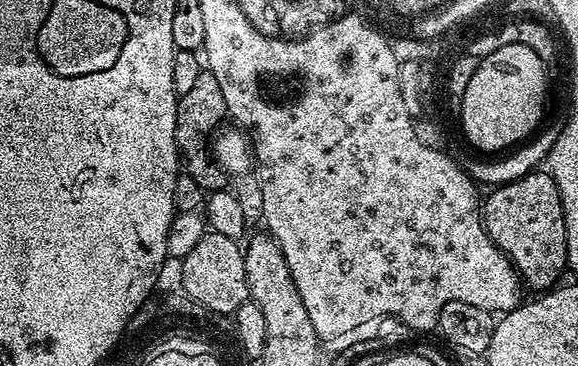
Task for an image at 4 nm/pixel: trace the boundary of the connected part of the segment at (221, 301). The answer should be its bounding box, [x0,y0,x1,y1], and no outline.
[181,232,251,316]

